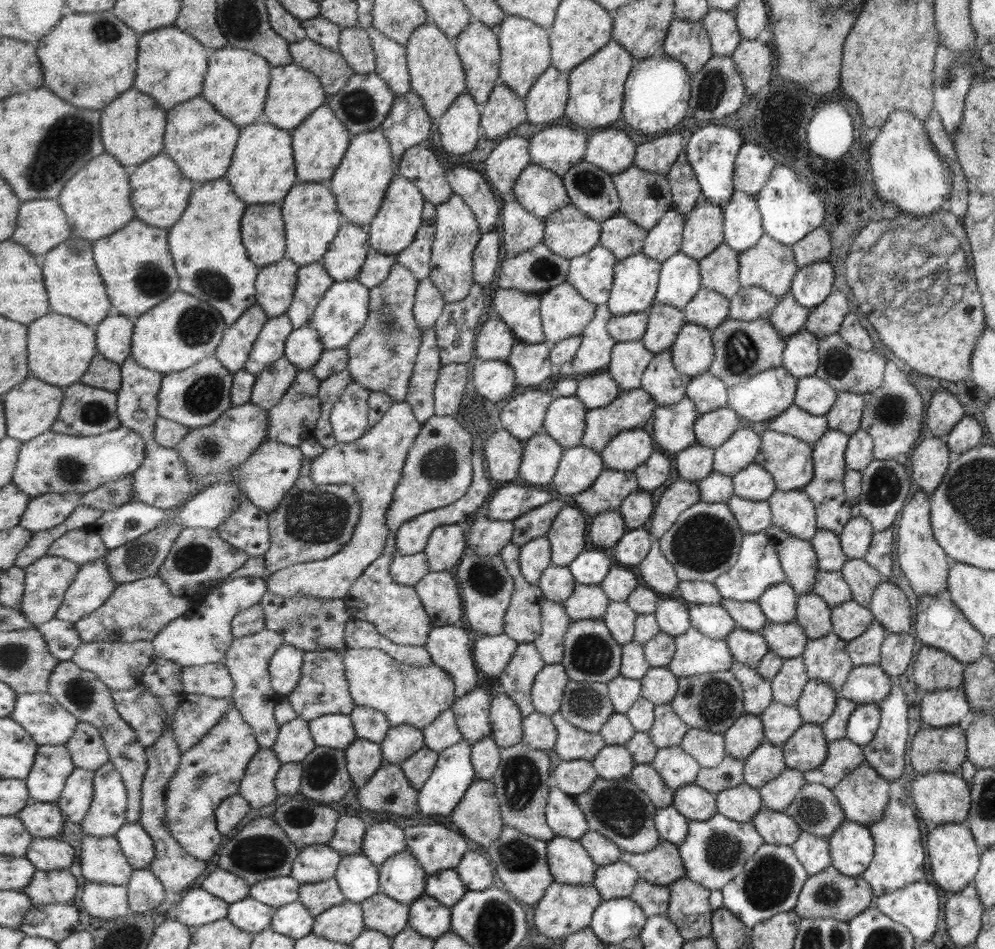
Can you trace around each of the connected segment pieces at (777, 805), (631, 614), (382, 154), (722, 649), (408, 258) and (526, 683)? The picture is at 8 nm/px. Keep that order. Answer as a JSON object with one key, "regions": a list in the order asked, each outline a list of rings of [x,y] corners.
{"regions":[[[[791,768],[783,769],[773,780],[758,788],[762,806],[775,812],[784,813],[805,783],[803,773],[800,771]]],[[[610,602],[606,615],[603,617],[605,625],[619,644],[625,645],[635,641],[636,621],[638,612],[625,602]]],[[[381,129],[362,132],[353,137],[343,162],[337,167],[328,185],[334,192],[344,221],[360,226],[370,225],[378,215],[387,190],[398,172],[398,163],[394,160],[391,142],[387,141]]],[[[692,627],[676,638],[676,653],[668,667],[680,679],[730,670],[733,661],[725,640],[705,637]]],[[[426,201],[423,224],[418,235],[405,251],[397,255],[397,261],[410,268],[419,281],[427,279],[433,270],[432,251],[434,250],[436,231],[438,230],[437,219],[437,205]]],[[[518,643],[518,650],[515,651],[510,666],[499,676],[501,690],[515,700],[524,718],[536,711],[532,688],[537,675],[546,665],[542,653],[534,643]]]]}

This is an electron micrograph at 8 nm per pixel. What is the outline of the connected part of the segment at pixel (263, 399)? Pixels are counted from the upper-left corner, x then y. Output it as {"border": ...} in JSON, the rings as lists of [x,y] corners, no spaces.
{"border":[[[286,356],[277,360],[257,374],[250,402],[270,411],[290,390],[299,371]]]}

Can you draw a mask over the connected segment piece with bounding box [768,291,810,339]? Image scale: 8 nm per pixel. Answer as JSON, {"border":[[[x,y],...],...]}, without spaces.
{"border":[[[787,291],[781,302],[775,304],[775,309],[768,316],[768,321],[775,332],[785,339],[803,328],[809,311],[809,309],[802,308],[795,303],[793,295]]]}

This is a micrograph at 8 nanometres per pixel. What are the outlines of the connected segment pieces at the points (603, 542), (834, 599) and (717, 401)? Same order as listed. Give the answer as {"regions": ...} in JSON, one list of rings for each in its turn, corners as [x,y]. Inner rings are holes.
{"regions":[[[[607,511],[594,518],[589,538],[597,547],[608,549],[616,546],[627,532],[627,524],[621,512]]],[[[817,570],[811,591],[822,598],[823,602],[828,604],[830,608],[851,600],[849,587],[839,571]]],[[[710,371],[692,377],[687,389],[687,396],[697,405],[698,411],[711,412],[727,406],[727,386],[715,378]]]]}

